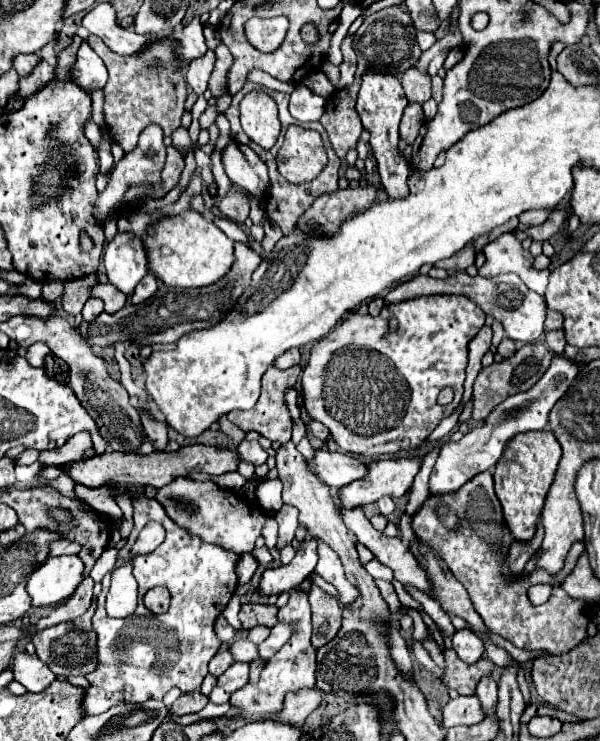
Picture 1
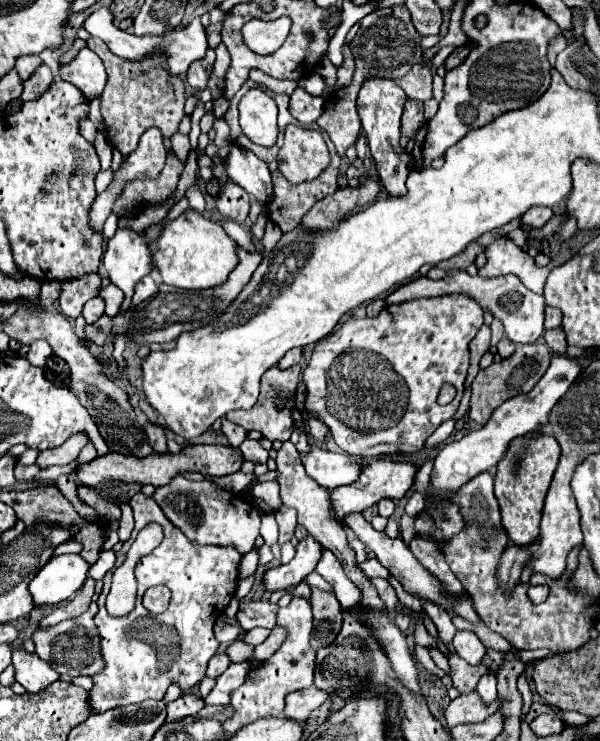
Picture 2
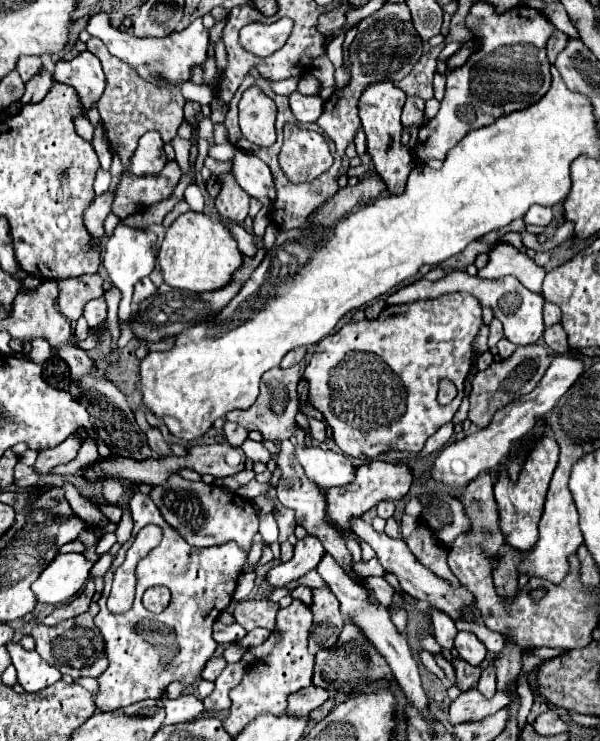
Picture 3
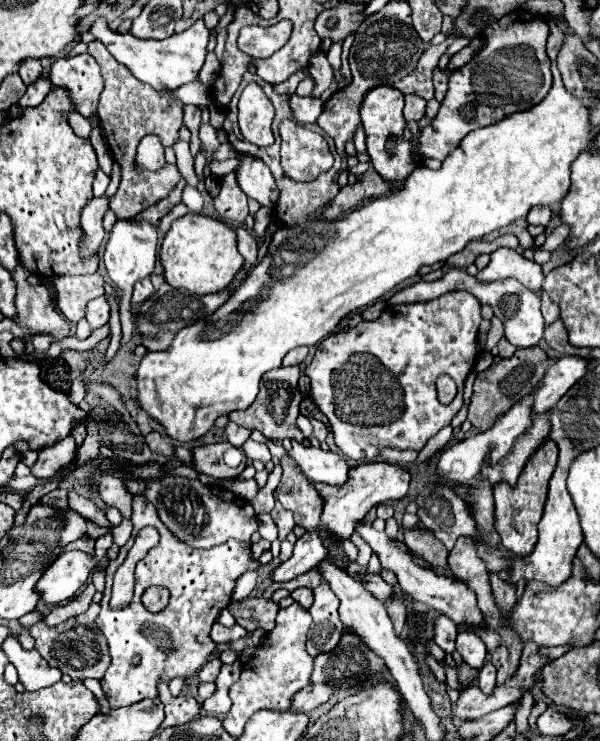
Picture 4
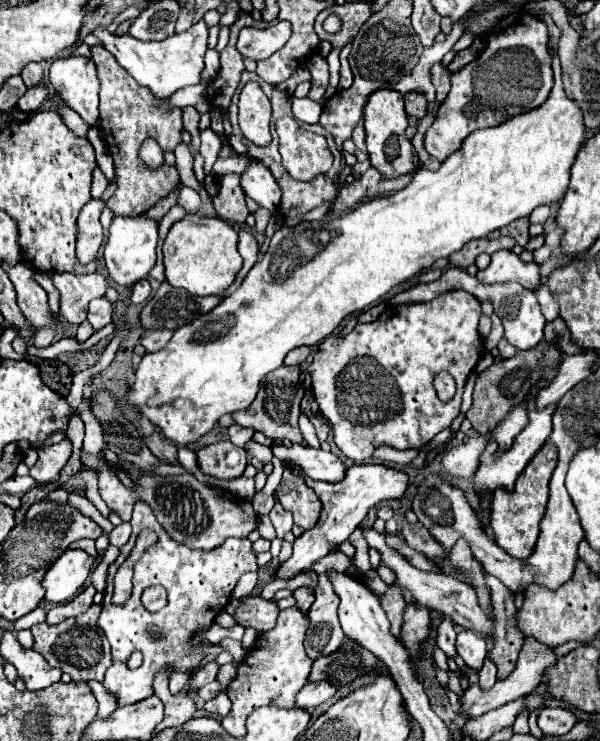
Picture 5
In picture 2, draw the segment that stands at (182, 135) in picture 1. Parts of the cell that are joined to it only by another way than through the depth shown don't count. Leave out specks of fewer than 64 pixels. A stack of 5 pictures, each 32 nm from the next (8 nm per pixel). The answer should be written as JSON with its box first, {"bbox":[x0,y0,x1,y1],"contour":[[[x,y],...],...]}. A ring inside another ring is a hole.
{"bbox":[170,132,190,164],"contour":[[[176,132],[176,134],[170,138],[170,142],[172,142],[172,150],[174,150],[174,154],[178,156],[178,160],[180,160],[182,164],[186,164],[186,158],[188,158],[188,152],[190,152],[190,140],[188,140],[184,134]]]}

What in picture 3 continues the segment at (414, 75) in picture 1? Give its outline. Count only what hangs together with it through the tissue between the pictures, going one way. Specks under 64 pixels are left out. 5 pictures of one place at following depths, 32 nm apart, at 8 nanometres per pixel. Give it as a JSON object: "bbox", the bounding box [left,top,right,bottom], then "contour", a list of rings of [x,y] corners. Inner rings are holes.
{"bbox":[396,44,446,100],"contour":[[[446,44],[440,46],[432,46],[428,52],[424,52],[424,56],[418,60],[418,64],[414,66],[414,70],[404,76],[396,86],[404,92],[404,94],[412,94],[418,96],[422,100],[430,100],[434,96],[432,92],[432,76],[436,72],[436,64],[438,64],[438,56],[442,52]]]}

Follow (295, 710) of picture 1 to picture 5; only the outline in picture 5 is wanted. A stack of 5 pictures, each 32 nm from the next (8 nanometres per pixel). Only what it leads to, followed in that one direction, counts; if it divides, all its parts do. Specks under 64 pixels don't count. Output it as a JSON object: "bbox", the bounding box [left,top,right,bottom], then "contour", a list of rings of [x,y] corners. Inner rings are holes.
{"bbox":[296,680,336,710],"contour":[[[322,680],[322,682],[308,682],[300,694],[296,696],[296,706],[298,708],[306,708],[306,710],[312,710],[316,708],[318,704],[330,700],[332,696],[336,694],[336,688],[332,682],[328,680]]]}

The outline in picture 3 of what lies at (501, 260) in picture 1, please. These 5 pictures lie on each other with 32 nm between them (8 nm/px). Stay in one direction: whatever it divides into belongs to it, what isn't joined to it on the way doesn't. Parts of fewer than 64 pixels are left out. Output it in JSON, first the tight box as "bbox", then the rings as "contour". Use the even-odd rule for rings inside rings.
{"bbox":[478,243,546,292],"contour":[[[496,243],[494,250],[490,250],[488,264],[478,270],[478,278],[484,280],[498,280],[504,276],[518,278],[528,290],[542,292],[542,282],[546,276],[546,270],[538,266],[532,258],[518,252],[510,244]]]}

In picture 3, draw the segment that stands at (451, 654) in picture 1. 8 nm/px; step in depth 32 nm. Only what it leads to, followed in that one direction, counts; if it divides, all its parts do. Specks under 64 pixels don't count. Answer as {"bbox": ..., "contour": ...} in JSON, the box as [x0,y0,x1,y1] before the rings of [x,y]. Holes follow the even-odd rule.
{"bbox":[452,660,482,692],"contour":[[[452,660],[452,666],[454,666],[454,670],[456,670],[456,686],[462,690],[462,692],[466,692],[466,690],[470,690],[472,686],[476,686],[476,682],[478,682],[478,676],[480,676],[480,672],[482,672],[482,668],[480,666],[470,666],[470,664],[466,664],[464,660]]]}

